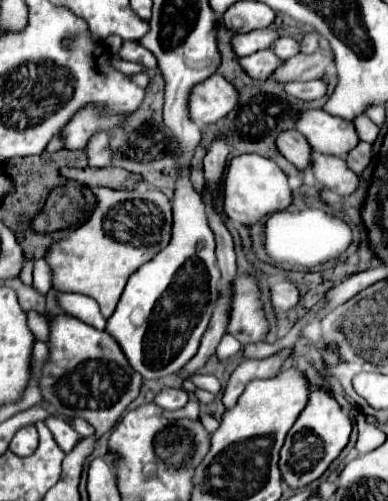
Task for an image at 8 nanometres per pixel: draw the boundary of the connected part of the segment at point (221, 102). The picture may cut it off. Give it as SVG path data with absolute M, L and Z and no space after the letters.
M212 74L210 78L206 78L206 82L200 82L190 92L188 114L192 122L196 122L198 126L206 126L224 118L236 102L238 94L234 86L220 74Z

